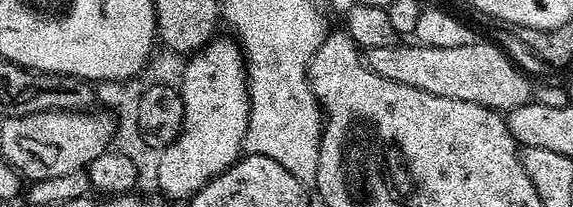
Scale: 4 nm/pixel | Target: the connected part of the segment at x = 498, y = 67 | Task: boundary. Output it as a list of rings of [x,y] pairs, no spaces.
[[[475,41],[472,45],[460,45],[456,49],[436,49],[435,47],[398,47],[394,43],[369,48],[368,66],[374,73],[380,73],[388,81],[403,83],[409,87],[420,89],[424,93],[432,93],[436,97],[452,97],[452,101],[472,101],[481,107],[489,107],[499,113],[509,113],[512,108],[531,102],[532,87],[530,83],[514,68],[514,63],[498,47],[490,43]]]

